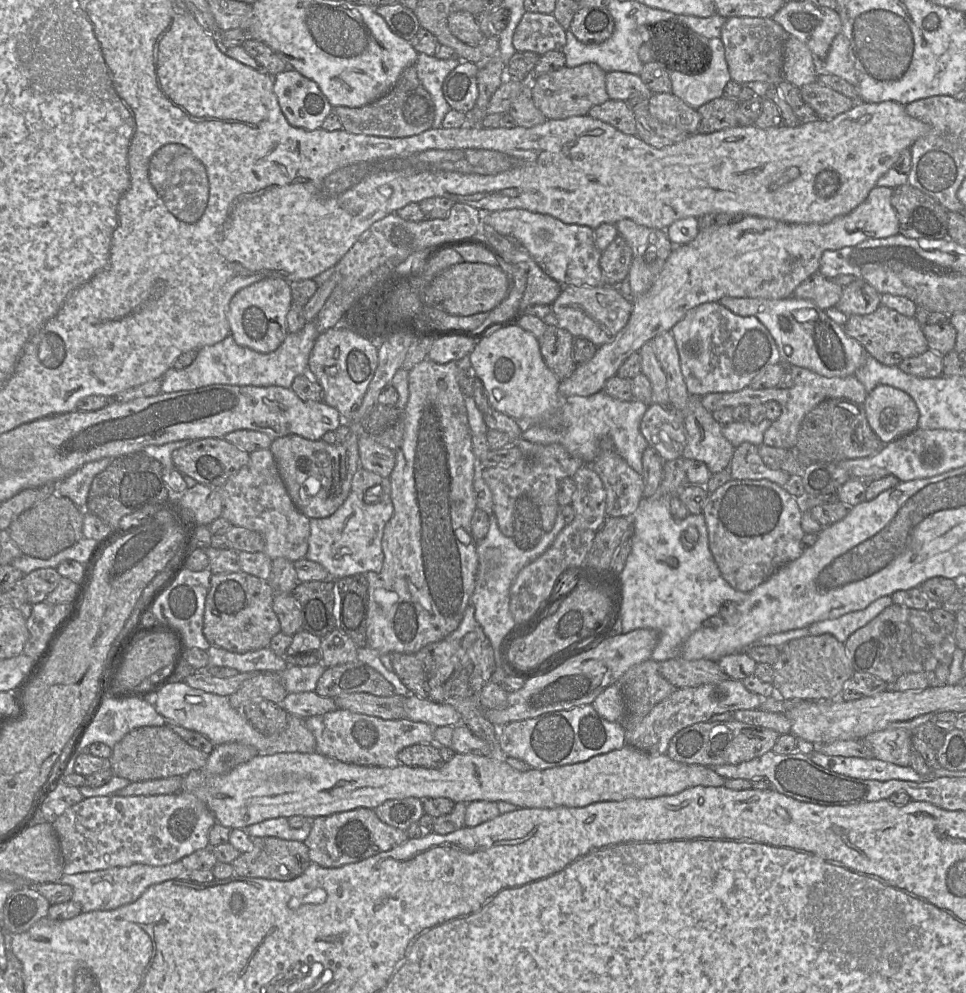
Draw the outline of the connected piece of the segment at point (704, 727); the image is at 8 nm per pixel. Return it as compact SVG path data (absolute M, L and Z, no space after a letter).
M734 718L727 721L709 720L676 733L669 742L666 755L675 762L688 765L735 765L772 751L779 735L775 730L743 723Z

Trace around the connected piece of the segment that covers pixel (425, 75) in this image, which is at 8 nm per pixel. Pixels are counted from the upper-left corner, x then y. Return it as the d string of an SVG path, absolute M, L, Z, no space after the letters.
M418 53L414 67L417 77L425 90L429 93L434 104L433 129L442 128L442 121L445 115L451 110L446 102L442 86L448 74L456 68L462 60L449 59L441 60L433 56Z

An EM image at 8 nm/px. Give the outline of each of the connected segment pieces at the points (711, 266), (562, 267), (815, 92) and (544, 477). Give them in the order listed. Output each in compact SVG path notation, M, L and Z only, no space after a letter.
M876 186L870 191L866 200L850 213L822 224L785 223L773 218L748 215L742 216L734 223L700 229L691 242L673 248L651 287L632 300L632 310L627 324L617 333L612 342L599 346L590 361L578 364L569 378L561 380L559 393L567 398L586 397L602 391L605 382L617 374L619 367L632 353L639 352L646 342L652 341L657 335L670 331L689 310L700 304L717 302L726 296L767 299L790 297L801 282L818 273L824 251L838 250L855 246L866 240L899 234L898 217L891 203L892 194L892 188Z
M506 209L483 213L483 224L488 224L504 237L514 237L530 257L549 275L562 286L602 286L603 276L600 268L602 251L595 246L594 229L577 224L566 224L557 218L525 209Z
M818 81L803 85L799 89L803 100L823 120L831 120L856 104L856 101Z
M523 438L514 442L521 451L520 459L508 467L480 468L480 475L489 486L493 495L493 513L503 535L512 537L514 534L513 514L518 497L522 494L532 498L537 504L542 519L544 532L549 532L556 520L560 507L557 494L560 482L566 477L573 477L584 462L572 456L560 444L538 444L529 442Z

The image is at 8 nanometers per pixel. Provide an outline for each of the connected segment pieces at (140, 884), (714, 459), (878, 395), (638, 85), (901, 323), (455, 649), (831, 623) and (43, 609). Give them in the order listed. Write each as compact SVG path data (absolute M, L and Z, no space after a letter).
M181 860L163 866L135 863L130 866L112 867L104 870L63 875L58 881L73 888L72 901L78 902L82 912L113 910L135 902L148 887L185 876L186 870Z
M689 395L683 416L687 439L681 457L705 463L711 474L727 468L735 447L723 436L722 425L704 408L700 397Z
M878 385L863 403L868 423L884 444L918 428L919 409L907 393Z
M619 71L606 73L606 91L610 100L626 101L636 95L649 99L653 95L639 75Z
M883 305L871 314L848 316L843 329L864 347L866 356L889 366L898 366L904 359L920 355L929 349L923 326L914 317L907 317Z
M472 605L467 606L458 628L444 639L430 643L414 653L391 652L390 659L392 671L411 695L452 706L475 736L490 744L497 744L499 727L484 716L480 702L481 690L490 682L496 658L489 639L475 619Z
M882 596L863 610L849 612L835 619L817 621L807 628L812 635L829 633L845 643L853 632L865 626L892 603L891 596Z
M43 601L32 605L31 614L27 618L29 638L23 653L35 661L40 660L48 649L51 637L69 616L71 609L69 603L52 605Z

